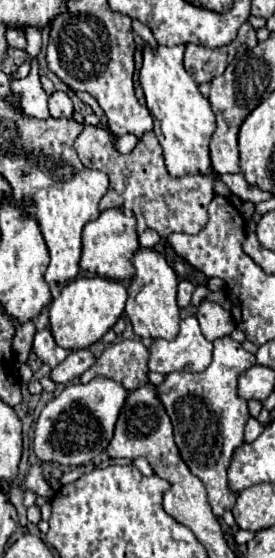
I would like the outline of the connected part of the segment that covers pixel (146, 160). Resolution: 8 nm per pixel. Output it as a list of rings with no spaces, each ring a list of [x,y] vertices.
[[[86,126],[76,138],[76,152],[84,166],[104,170],[110,178],[110,188],[100,200],[100,210],[122,206],[126,202],[125,206],[131,206],[138,220],[138,234],[146,228],[156,230],[162,238],[172,232],[196,234],[208,222],[206,208],[214,198],[214,182],[208,176],[170,176],[156,134],[150,132],[144,136],[130,154],[120,154],[106,128]]]

